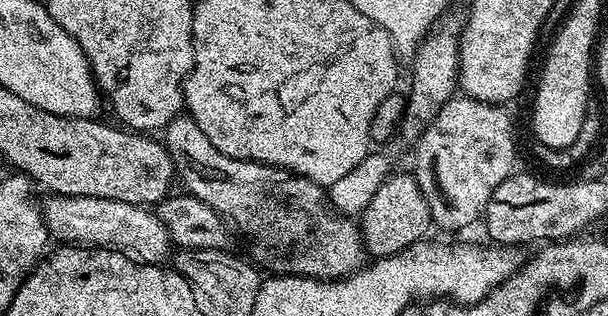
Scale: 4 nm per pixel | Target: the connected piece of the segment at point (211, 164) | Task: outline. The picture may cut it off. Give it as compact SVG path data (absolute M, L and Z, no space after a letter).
M188 114L176 116L176 118L164 128L163 143L165 149L169 151L169 157L173 159L173 167L176 175L179 177L180 183L181 180L185 183L184 191L190 196L199 198L199 202L207 202L207 206L211 206L211 210L218 212L222 221L224 221L234 233L237 231L239 235L246 236L246 238L249 239L249 252L253 255L249 256L251 257L252 263L256 265L258 269L264 270L264 268L266 268L266 273L279 276L310 276L312 280L340 280L366 267L367 252L363 247L358 225L354 223L350 217L333 211L332 207L327 203L327 192L322 185L311 182L306 176L297 176L293 172L286 170L286 168L274 168L271 164L258 164L256 160L236 160L227 154L223 154L219 150L215 150L215 146L211 146L211 138L207 138L207 134L203 134L203 130L199 130L199 126L193 121L193 117Z

